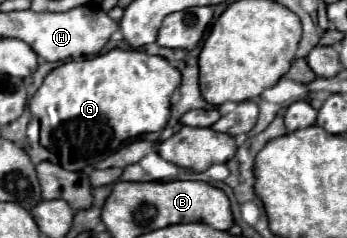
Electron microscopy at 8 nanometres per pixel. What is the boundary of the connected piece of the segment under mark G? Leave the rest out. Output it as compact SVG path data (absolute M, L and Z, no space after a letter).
M112 49L92 59L68 61L50 71L40 89L30 99L30 113L40 121L40 145L58 155L68 171L84 171L84 165L106 159L124 141L144 133L160 131L170 117L170 95L180 85L180 71L164 57L148 55L138 49Z

